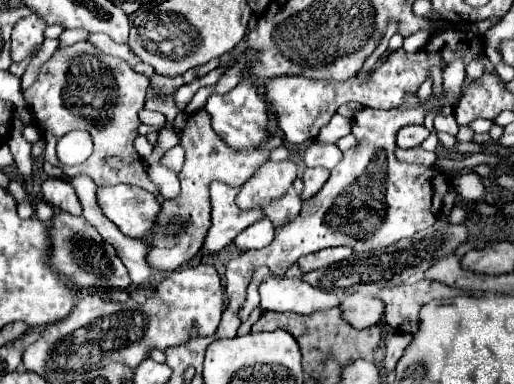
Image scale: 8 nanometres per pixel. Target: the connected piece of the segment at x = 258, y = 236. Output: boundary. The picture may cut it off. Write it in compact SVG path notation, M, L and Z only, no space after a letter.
M260 219L258 223L250 225L242 233L238 233L234 243L240 251L248 251L248 249L256 249L256 247L266 247L272 243L272 239L274 239L274 225L266 223L266 219Z

